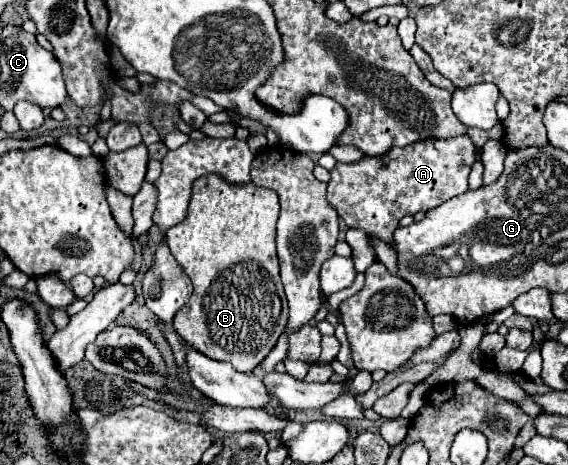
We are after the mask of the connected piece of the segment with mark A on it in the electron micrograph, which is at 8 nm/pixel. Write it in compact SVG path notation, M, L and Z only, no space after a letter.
M464 134L442 140L418 140L404 148L394 146L382 156L364 156L352 164L338 162L330 170L326 200L348 228L360 228L390 244L400 218L406 214L414 216L418 210L432 210L468 190L474 150L470 136Z

